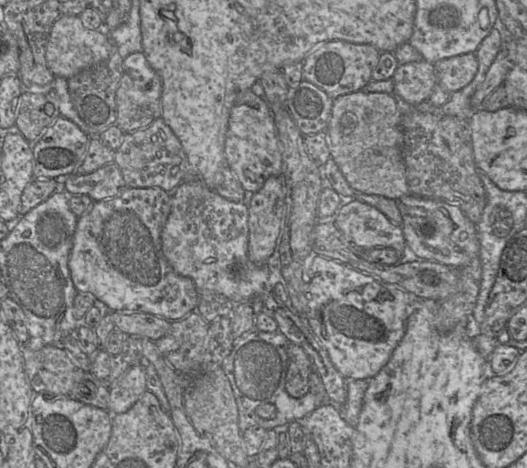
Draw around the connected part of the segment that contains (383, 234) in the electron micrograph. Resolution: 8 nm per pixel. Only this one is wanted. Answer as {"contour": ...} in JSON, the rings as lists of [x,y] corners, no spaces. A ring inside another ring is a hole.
{"contour":[[[354,199],[340,206],[334,223],[344,236],[359,249],[390,247],[402,257],[407,254],[407,244],[402,227],[392,223],[377,208]]]}

